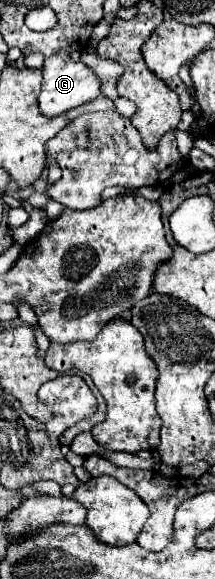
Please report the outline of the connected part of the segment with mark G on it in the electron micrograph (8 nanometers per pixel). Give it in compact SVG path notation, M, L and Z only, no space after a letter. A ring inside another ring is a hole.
M68 52L52 54L44 60L42 66L42 94L40 94L40 110L46 116L58 116L72 108L78 108L80 104L86 104L88 100L94 100L100 96L100 82L94 76L94 70L88 68L84 62L74 62Z

